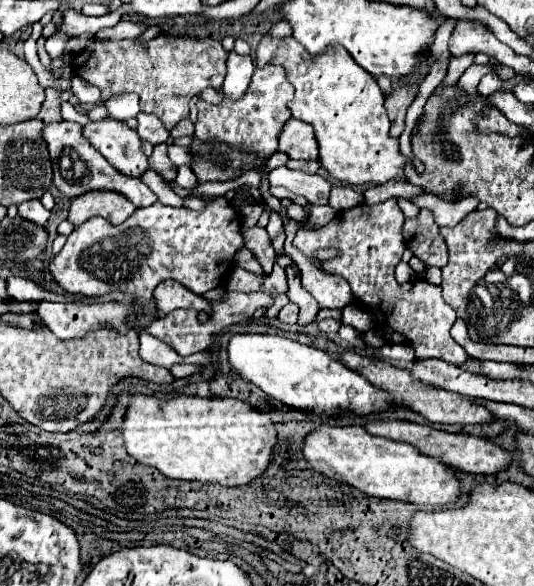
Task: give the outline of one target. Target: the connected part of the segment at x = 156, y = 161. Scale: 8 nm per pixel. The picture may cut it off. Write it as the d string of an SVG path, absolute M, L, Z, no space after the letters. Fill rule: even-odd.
M165 143L154 147L149 157L149 164L154 170L158 170L164 178L168 178L168 180L172 180L176 176L176 172L178 172L178 168L168 158L167 145Z

